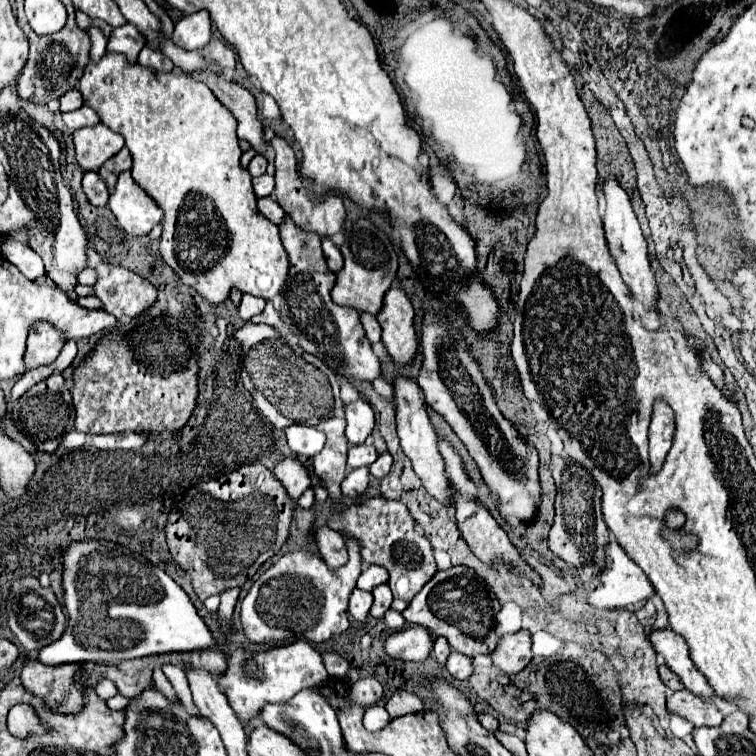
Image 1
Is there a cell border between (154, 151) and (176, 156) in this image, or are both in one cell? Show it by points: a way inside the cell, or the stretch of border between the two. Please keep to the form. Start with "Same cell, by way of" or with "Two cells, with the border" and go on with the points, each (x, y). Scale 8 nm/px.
Same cell, by way of (162, 149)

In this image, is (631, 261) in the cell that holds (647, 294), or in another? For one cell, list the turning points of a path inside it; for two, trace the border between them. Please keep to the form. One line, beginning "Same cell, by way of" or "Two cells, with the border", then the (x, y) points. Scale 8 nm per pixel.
Same cell, by way of (647, 283)

